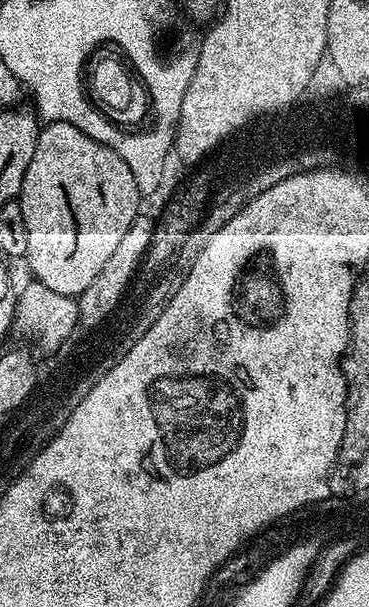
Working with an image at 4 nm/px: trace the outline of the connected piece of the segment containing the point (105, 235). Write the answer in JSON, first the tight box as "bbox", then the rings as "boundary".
{"bbox":[19,120,143,298],"boundary":[[[55,120],[46,123],[38,131],[35,154],[31,154],[31,166],[27,166],[27,174],[23,178],[19,203],[23,210],[23,222],[27,222],[27,263],[29,263],[30,270],[33,271],[32,279],[38,284],[47,286],[47,290],[55,290],[55,294],[76,298],[83,294],[83,290],[87,290],[87,286],[91,286],[91,282],[99,275],[99,270],[103,270],[104,264],[111,259],[111,254],[119,246],[123,234],[127,234],[131,222],[135,222],[140,209],[137,207],[143,203],[143,197],[135,186],[135,174],[131,174],[131,170],[127,170],[127,162],[123,162],[123,158],[119,158],[119,154],[115,154],[115,150],[95,142],[95,138],[83,134],[83,130],[79,130],[74,124]]]}

